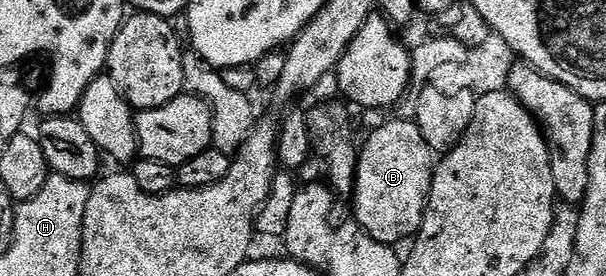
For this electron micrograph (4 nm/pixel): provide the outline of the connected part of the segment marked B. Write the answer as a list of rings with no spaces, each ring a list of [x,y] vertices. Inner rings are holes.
[[[411,119],[386,120],[368,135],[358,152],[355,188],[351,197],[355,201],[353,217],[371,238],[393,247],[419,232],[432,187],[435,155]]]

